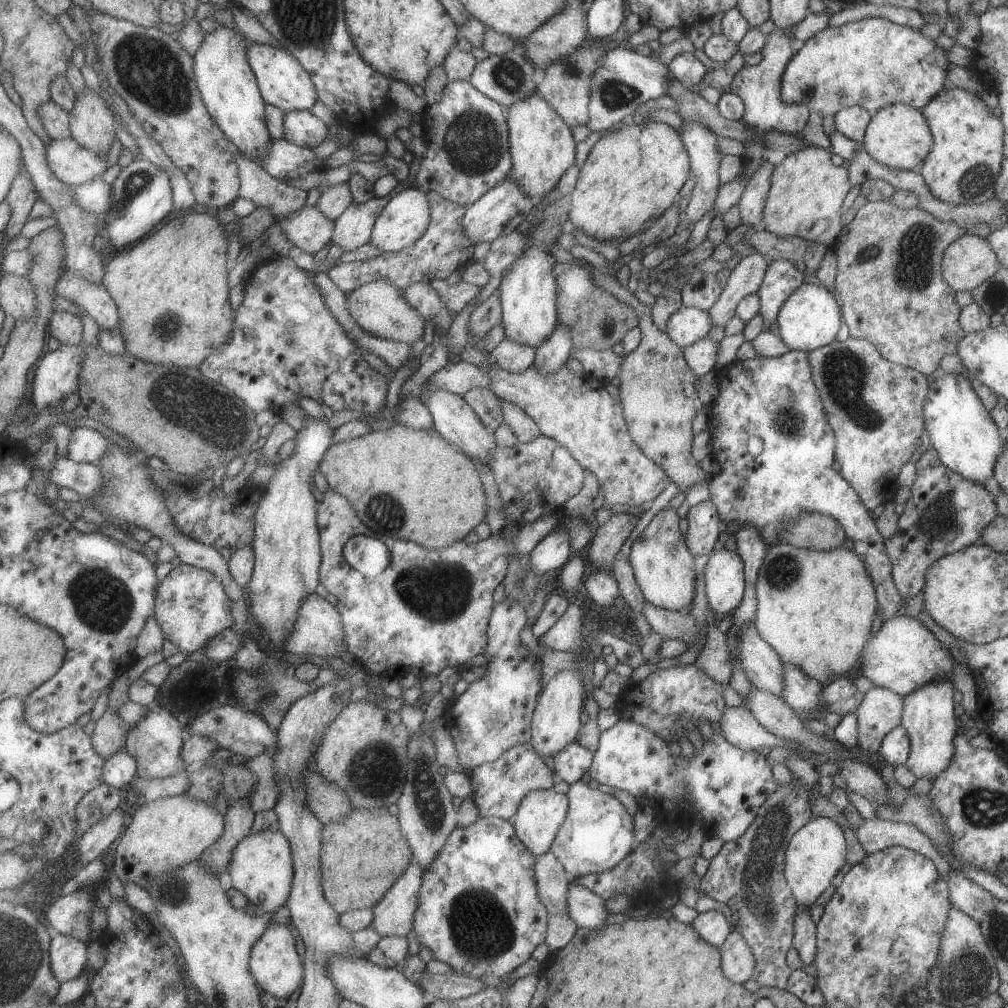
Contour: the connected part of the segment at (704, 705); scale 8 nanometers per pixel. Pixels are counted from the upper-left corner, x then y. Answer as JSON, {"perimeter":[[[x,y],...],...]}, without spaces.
{"perimeter":[[[695,664],[670,667],[666,669],[656,669],[645,680],[638,683],[628,683],[628,686],[620,692],[617,700],[618,710],[630,712],[630,720],[652,730],[656,736],[660,736],[666,744],[671,740],[679,742],[679,738],[686,737],[688,730],[699,729],[700,723],[709,721],[712,723],[720,722],[722,714],[727,712],[724,703],[724,690],[722,684],[714,682],[703,670]]]}

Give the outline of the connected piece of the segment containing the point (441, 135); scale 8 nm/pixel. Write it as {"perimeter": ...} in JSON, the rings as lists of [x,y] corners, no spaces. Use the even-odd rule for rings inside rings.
{"perimeter":[[[450,81],[443,95],[444,100],[431,106],[426,114],[426,130],[430,134],[430,141],[427,143],[428,153],[423,158],[421,168],[413,181],[423,191],[436,191],[452,202],[472,206],[490,190],[513,178],[515,166],[508,109],[497,100],[482,94],[472,81]]]}

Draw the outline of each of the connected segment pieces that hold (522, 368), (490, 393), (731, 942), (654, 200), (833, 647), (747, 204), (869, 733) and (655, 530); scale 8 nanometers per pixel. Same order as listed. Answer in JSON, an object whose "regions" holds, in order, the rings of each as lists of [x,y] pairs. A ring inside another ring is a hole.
{"regions":[[[[512,338],[505,339],[491,353],[492,359],[510,372],[526,372],[535,365],[538,358],[537,348],[524,346],[514,342]]],[[[491,387],[474,388],[465,396],[472,408],[482,418],[482,422],[490,428],[490,432],[496,432],[503,422],[506,421],[504,412],[504,399],[498,396],[497,392]]],[[[730,931],[728,938],[719,949],[721,952],[720,964],[724,976],[740,985],[748,982],[754,974],[756,959],[744,936],[739,932]]],[[[634,120],[620,130],[602,136],[590,150],[571,196],[570,225],[599,242],[617,245],[656,222],[674,204],[691,173],[689,154],[679,132],[661,122],[638,123]]],[[[788,543],[777,544],[767,550],[756,581],[757,611],[754,626],[763,638],[780,655],[783,663],[798,666],[810,678],[824,687],[850,672],[872,632],[872,623],[878,609],[874,583],[866,565],[855,551],[844,547],[829,551],[802,549]]],[[[764,162],[748,179],[744,196],[739,202],[739,211],[742,225],[750,225],[757,231],[765,228],[764,207],[768,198],[771,185],[770,178],[775,166],[772,162]]],[[[873,687],[858,706],[858,740],[860,748],[878,754],[888,732],[902,724],[903,696],[884,687]]],[[[670,504],[660,510],[633,542],[629,561],[646,601],[670,612],[690,613],[697,572],[695,556],[686,546],[685,535],[680,531],[680,519],[676,510],[670,508]]]]}

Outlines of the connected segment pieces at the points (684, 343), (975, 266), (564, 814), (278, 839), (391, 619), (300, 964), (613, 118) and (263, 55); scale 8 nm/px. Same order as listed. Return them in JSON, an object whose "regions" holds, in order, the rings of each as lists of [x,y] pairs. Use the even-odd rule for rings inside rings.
{"regions":[[[[682,305],[682,308],[668,319],[665,332],[683,349],[706,338],[712,326],[709,311]]],[[[967,232],[944,251],[942,276],[953,291],[974,290],[1001,266],[987,238]]],[[[553,788],[550,790],[531,792],[524,799],[518,811],[518,816],[514,820],[518,830],[518,836],[521,836],[524,844],[538,857],[552,852],[554,843],[564,823],[569,819],[570,809],[571,800],[569,793],[558,793]]],[[[282,830],[253,832],[236,848],[230,871],[233,886],[244,892],[263,914],[275,913],[284,906],[288,907],[296,880],[295,856],[289,836]]],[[[330,488],[318,506],[318,524],[323,540],[321,582],[339,599],[337,607],[344,616],[350,655],[353,659],[360,660],[366,671],[372,675],[398,679],[410,673],[424,679],[432,674],[438,676],[450,666],[464,668],[472,658],[480,654],[486,655],[490,642],[489,628],[496,606],[494,594],[496,588],[505,582],[512,560],[524,554],[532,554],[563,521],[564,514],[557,511],[542,516],[534,524],[523,526],[522,532],[514,540],[495,534],[484,542],[471,543],[466,540],[442,550],[429,549],[416,541],[378,536],[378,532],[362,520],[353,501]],[[355,535],[384,538],[392,549],[394,564],[382,576],[371,579],[354,568],[346,558],[346,545]]],[[[286,924],[270,926],[264,938],[258,940],[252,952],[252,969],[266,994],[286,1000],[297,1000],[306,980],[304,956],[298,952],[298,942],[292,928]]],[[[624,46],[607,49],[590,78],[588,128],[592,132],[606,133],[612,126],[630,117],[641,104],[665,95],[671,75],[668,65],[662,64],[657,55],[646,57]]],[[[253,42],[250,46],[249,57],[254,72],[257,72],[267,104],[278,106],[284,112],[314,110],[321,100],[320,92],[314,82],[313,74],[306,70],[305,65],[298,60],[297,56],[282,46],[276,48],[276,46]]]]}

